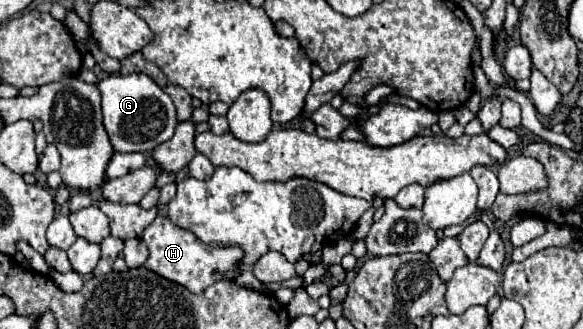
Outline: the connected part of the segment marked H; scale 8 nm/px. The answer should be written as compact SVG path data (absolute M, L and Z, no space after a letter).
M156 216L156 220L144 230L142 240L150 250L150 256L144 266L180 286L186 286L194 294L202 294L216 280L232 278L234 268L240 266L242 258L240 248L212 248L200 242L192 232L174 226L166 216Z

